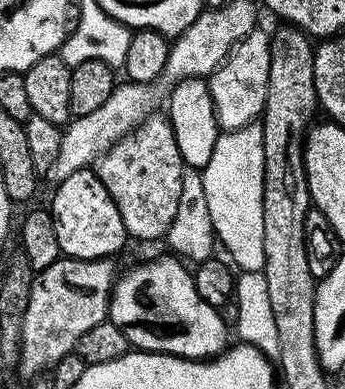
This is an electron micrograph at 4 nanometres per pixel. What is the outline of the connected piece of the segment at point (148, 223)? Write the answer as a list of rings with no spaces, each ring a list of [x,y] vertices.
[[[172,132],[165,133],[146,134],[143,138],[138,138],[137,133],[127,134],[100,155],[96,163],[98,178],[104,188],[108,188],[108,196],[112,196],[116,208],[120,208],[127,235],[142,242],[165,239],[180,205],[184,163],[180,148],[176,148],[176,136]]]

